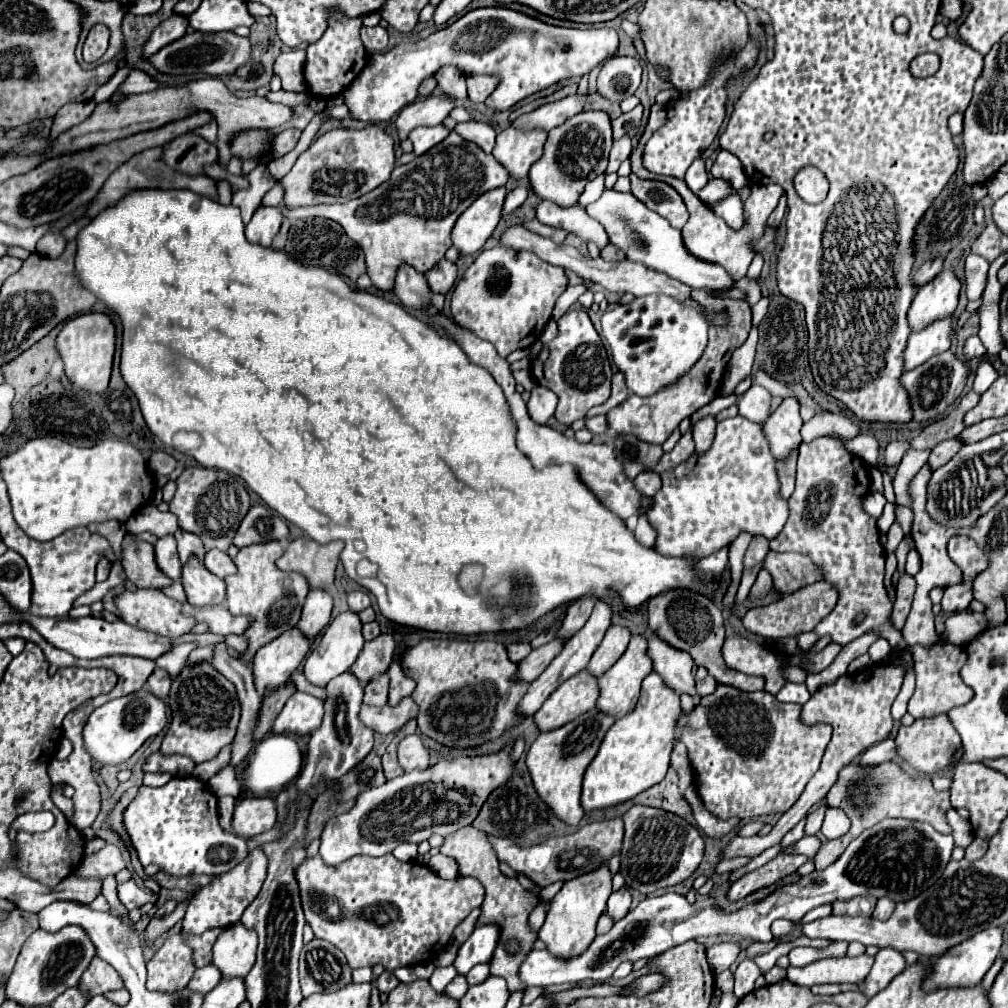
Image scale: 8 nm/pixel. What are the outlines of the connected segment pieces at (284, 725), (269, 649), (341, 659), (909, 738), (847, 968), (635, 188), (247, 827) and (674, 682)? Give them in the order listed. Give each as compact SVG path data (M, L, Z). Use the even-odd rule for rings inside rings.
M295 692L277 716L273 732L309 736L313 730L317 730L317 726L321 726L323 712L323 700L305 692Z
M295 628L269 642L269 646L261 646L253 658L253 680L257 692L265 696L267 690L289 680L291 672L301 664L309 648L309 638Z
M343 612L339 614L325 630L325 634L321 636L321 642L317 644L317 648L311 650L311 654L305 660L305 676L311 684L317 686L327 686L327 682L331 678L335 678L337 674L343 674L345 670L349 670L353 666L353 662L357 660L359 652L363 650L363 636L361 636L361 620L355 612Z
M941 714L933 718L915 720L911 726L901 726L895 744L897 744L897 754L903 760L907 760L915 770L919 770L921 774L933 774L933 772L941 772L951 764L951 756L955 748L961 746L961 738L953 728L953 724L949 722L947 714Z
M867 954L849 958L827 958L803 968L789 966L787 980L797 986L815 986L815 984L861 984L873 966L873 958Z
M631 174L629 178L631 178L631 192L639 202L643 202L649 210L657 212L659 216L667 218L673 228L681 230L685 226L689 212L675 188L657 180L641 180L635 174Z
M247 796L237 802L233 814L233 828L239 836L257 836L275 826L277 810L275 800L269 798L253 798Z
M655 634L647 636L649 656L653 658L653 670L677 692L697 698L695 678L693 678L693 660L683 650L673 650L669 644L659 640Z

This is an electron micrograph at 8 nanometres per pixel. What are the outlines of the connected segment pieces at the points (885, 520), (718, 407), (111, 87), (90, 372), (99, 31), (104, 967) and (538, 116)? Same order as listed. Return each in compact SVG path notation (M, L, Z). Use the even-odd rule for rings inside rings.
M887 502L884 506L883 513L881 517L877 520L877 527L881 533L887 533L893 522L895 521L894 514L895 506Z
M719 396L719 398L715 398L713 402L709 402L707 406L699 408L699 410L697 410L697 412L691 416L691 422L697 422L699 418L703 418L703 416L707 416L707 414L717 416L721 410L729 408L729 406L731 406L735 400L737 400L737 396Z
M127 65L119 68L117 70L117 72L115 73L115 75L110 79L110 81L108 81L105 85L100 87L96 91L94 98L93 98L94 101L97 101L95 103L98 104L98 103L109 100L111 95L119 87L119 84L121 84L121 82L123 82L123 80L125 80L125 78L127 78L127 76L129 75L129 72L131 72L131 70L132 69L130 67L128 67Z
M89 312L71 318L57 336L57 350L65 362L67 378L83 390L103 392L109 386L109 378L111 378L115 342L117 342L117 330L107 314Z
M95 24L89 30L89 36L87 36L85 46L83 46L83 60L97 62L105 54L107 42L109 42L109 28L103 24Z
M93 958L89 968L83 972L77 988L85 990L85 994L89 994L89 1000L91 1000L97 994L123 988L123 978L107 962L101 962L99 958Z
M573 94L567 98L561 98L557 102L551 104L543 104L541 108L533 110L531 114L523 114L519 116L513 126L515 128L523 128L523 130L533 130L533 128L541 128L545 132L561 126L565 120L569 120L571 116L579 114L585 104L587 104L587 94Z

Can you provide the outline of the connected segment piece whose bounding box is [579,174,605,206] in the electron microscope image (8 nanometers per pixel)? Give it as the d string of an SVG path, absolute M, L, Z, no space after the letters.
M605 174L597 176L595 180L591 180L591 182L585 186L585 192L579 196L579 202L581 202L581 206L587 206L587 204L595 202L595 200L597 200L597 198L603 194L603 190L605 190L603 182L605 182Z

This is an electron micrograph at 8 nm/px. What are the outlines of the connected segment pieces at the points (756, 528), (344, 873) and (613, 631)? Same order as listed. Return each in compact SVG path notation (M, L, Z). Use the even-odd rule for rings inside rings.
M741 416L721 420L717 424L711 448L703 454L693 452L685 462L677 464L671 470L665 470L661 474L661 480L663 486L653 496L651 508L647 510L647 518L659 534L655 548L665 556L689 556L699 560L731 544L741 532L747 532L751 536L765 536L767 540L771 540L783 530L789 518L787 500L779 496L775 458L769 452L769 442L763 436L763 426L749 422Z
M393 854L379 858L355 856L337 866L329 866L321 860L321 856L313 856L305 858L305 862L297 866L295 872L301 890L305 920L313 928L315 938L327 940L337 946L345 954L351 968L383 964L391 972L401 966L413 966L433 960L439 950L445 950L453 928L473 908L479 908L485 898L485 890L475 878L443 880L425 864L399 862Z
M609 626L607 632L605 632L605 638L603 642L599 644L599 648L595 650L591 662L589 662L589 672L593 676L601 676L605 674L619 658L621 654L625 652L627 644L629 644L629 638L631 638L631 632L629 628L625 626Z

